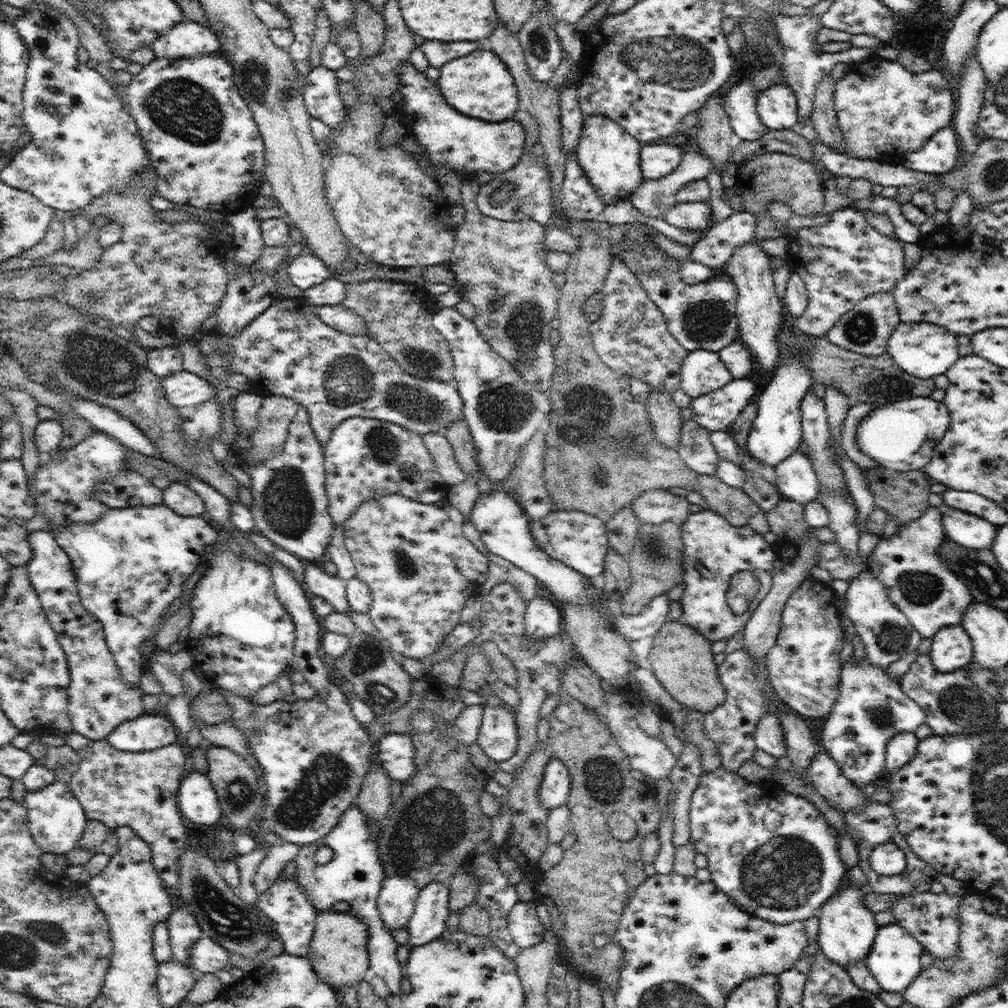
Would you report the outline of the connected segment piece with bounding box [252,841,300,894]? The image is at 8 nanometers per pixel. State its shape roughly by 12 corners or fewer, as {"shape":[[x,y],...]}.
{"shape":[[300,846],[265,847],[252,882],[263,893],[294,861]]}

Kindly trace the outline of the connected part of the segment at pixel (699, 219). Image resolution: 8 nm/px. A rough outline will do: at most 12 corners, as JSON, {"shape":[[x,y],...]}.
{"shape":[[677,202],[664,219],[685,231],[710,229],[710,202]]}

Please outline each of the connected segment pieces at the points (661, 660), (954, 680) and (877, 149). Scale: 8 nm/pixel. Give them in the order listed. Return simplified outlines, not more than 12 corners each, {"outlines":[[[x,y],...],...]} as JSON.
{"outlines":[[[666,620],[648,658],[685,709],[704,714],[726,698],[711,643]],[[918,654],[899,683],[935,736],[988,733],[998,701]],[[875,58],[834,85],[838,152],[900,161],[953,122],[936,69]]]}

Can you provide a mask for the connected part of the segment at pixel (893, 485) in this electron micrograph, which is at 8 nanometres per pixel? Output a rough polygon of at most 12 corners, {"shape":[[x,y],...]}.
{"shape":[[864,469],[875,508],[898,528],[930,506],[923,469]]}

